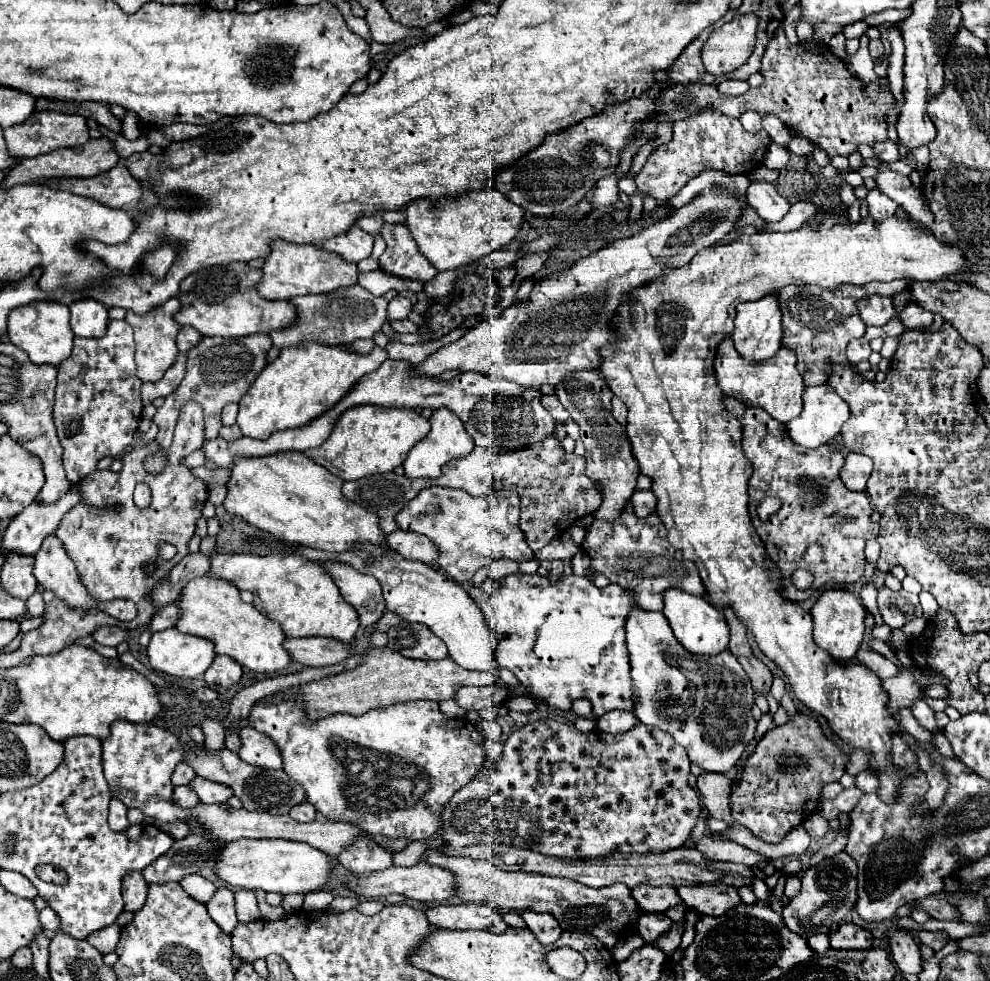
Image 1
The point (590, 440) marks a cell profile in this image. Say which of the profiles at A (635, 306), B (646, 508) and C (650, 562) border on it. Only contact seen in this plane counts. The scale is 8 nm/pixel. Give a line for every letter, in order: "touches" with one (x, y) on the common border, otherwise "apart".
A: touches (632, 451)
B: touches (631, 496)
C: touches (613, 519)

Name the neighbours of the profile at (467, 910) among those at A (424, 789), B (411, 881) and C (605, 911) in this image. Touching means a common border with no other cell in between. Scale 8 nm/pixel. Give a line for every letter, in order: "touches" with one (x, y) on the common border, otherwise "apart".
A: apart
B: touches (435, 903)
C: touches (486, 905)

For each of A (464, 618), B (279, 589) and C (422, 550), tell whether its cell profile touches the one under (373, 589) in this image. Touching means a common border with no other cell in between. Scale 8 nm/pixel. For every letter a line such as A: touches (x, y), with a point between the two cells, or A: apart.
A: touches (361, 572)
B: touches (341, 592)
C: apart

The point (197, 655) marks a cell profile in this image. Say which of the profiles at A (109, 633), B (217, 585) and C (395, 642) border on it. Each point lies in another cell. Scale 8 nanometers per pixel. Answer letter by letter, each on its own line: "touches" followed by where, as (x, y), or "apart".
A: apart
B: touches (198, 635)
C: apart

